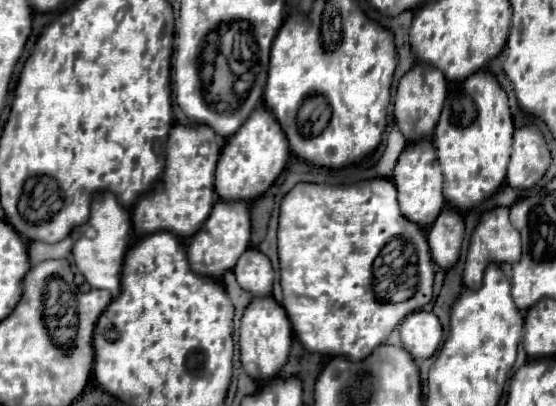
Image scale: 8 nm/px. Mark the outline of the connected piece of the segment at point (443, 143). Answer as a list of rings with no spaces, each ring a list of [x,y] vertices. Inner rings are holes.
[[[480,70],[464,82],[448,86],[448,98],[434,132],[434,146],[444,170],[444,196],[452,208],[458,212],[470,210],[504,186],[512,132],[508,96],[490,72]]]

